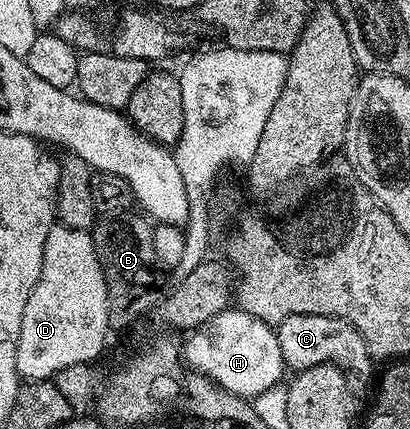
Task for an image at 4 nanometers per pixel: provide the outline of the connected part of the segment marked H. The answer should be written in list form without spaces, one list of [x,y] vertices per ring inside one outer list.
[[[230,309],[215,313],[203,325],[188,332],[189,340],[183,343],[183,359],[194,372],[212,379],[227,393],[252,401],[257,395],[282,382],[281,374],[287,371],[283,353],[279,349],[276,330],[270,324],[251,317],[251,313]]]

